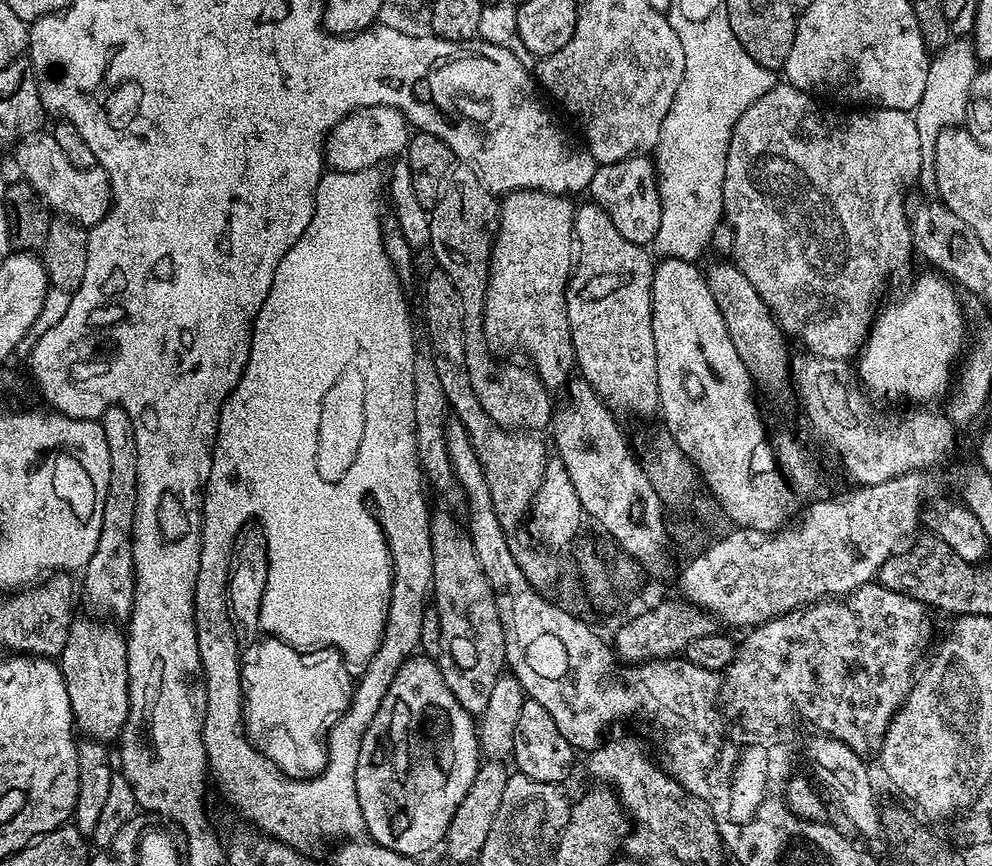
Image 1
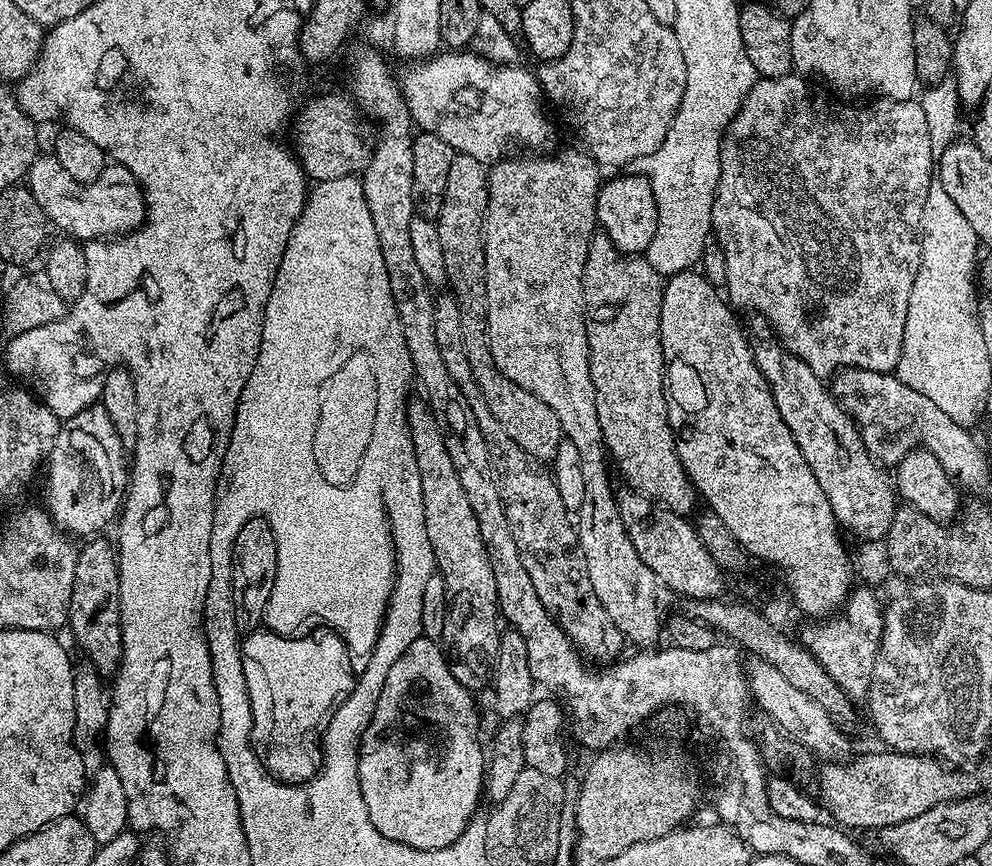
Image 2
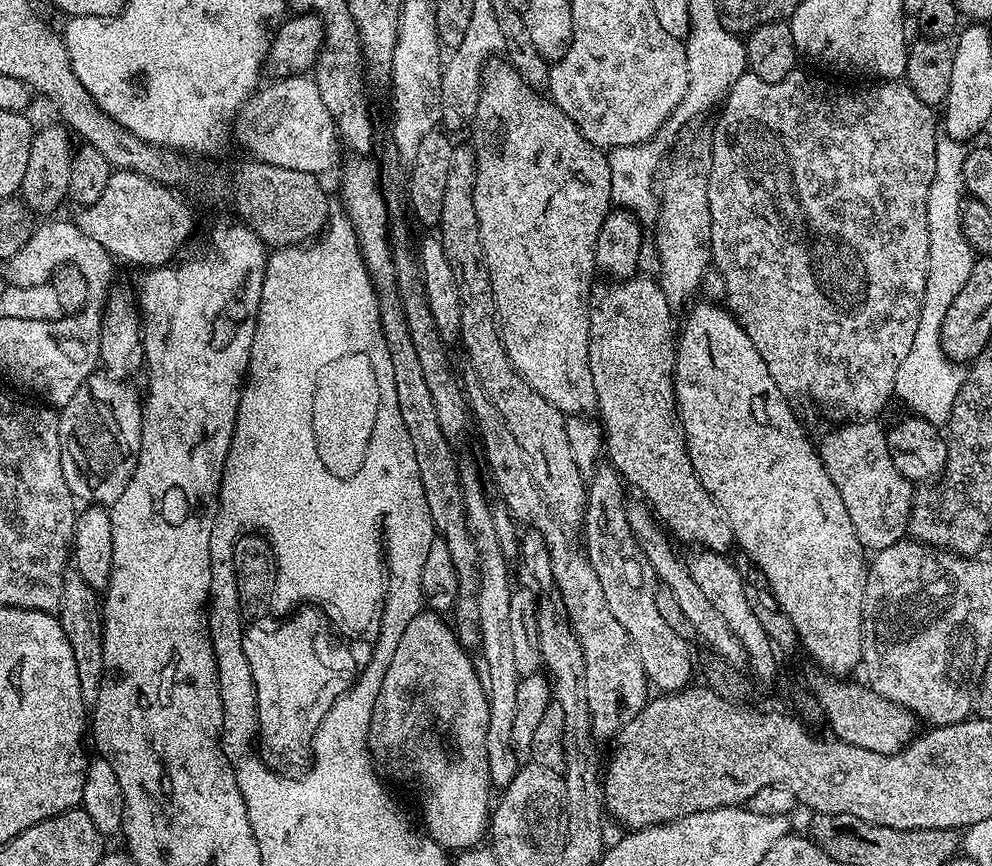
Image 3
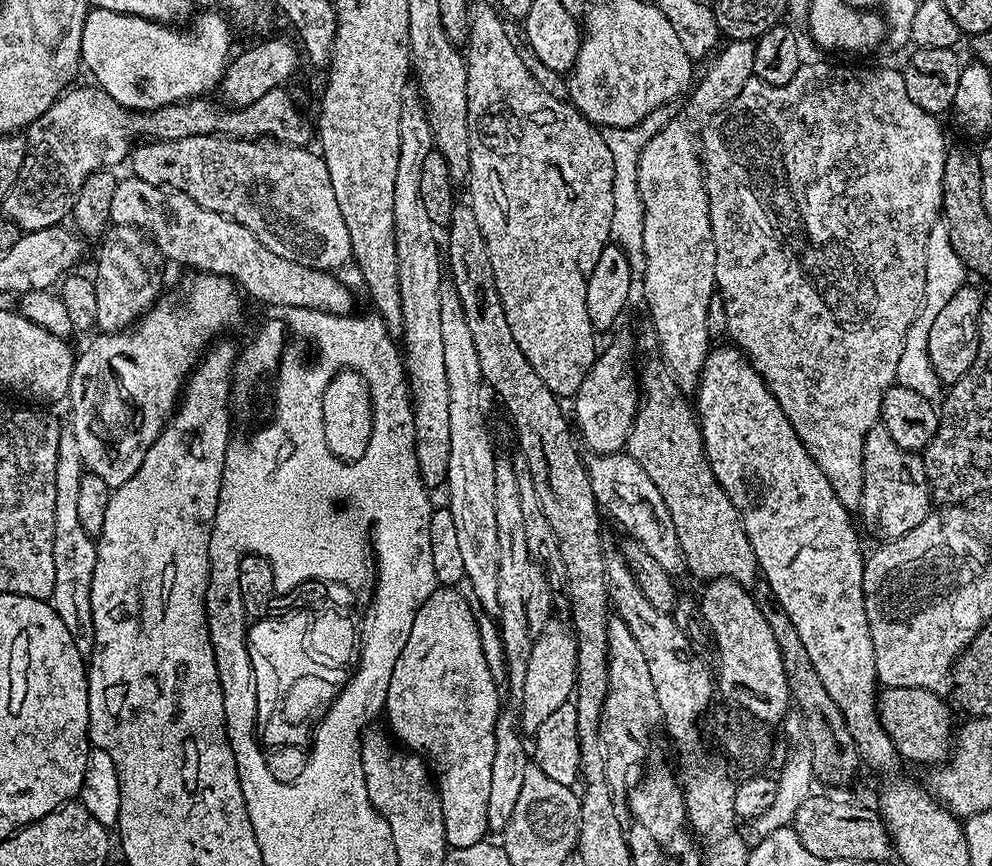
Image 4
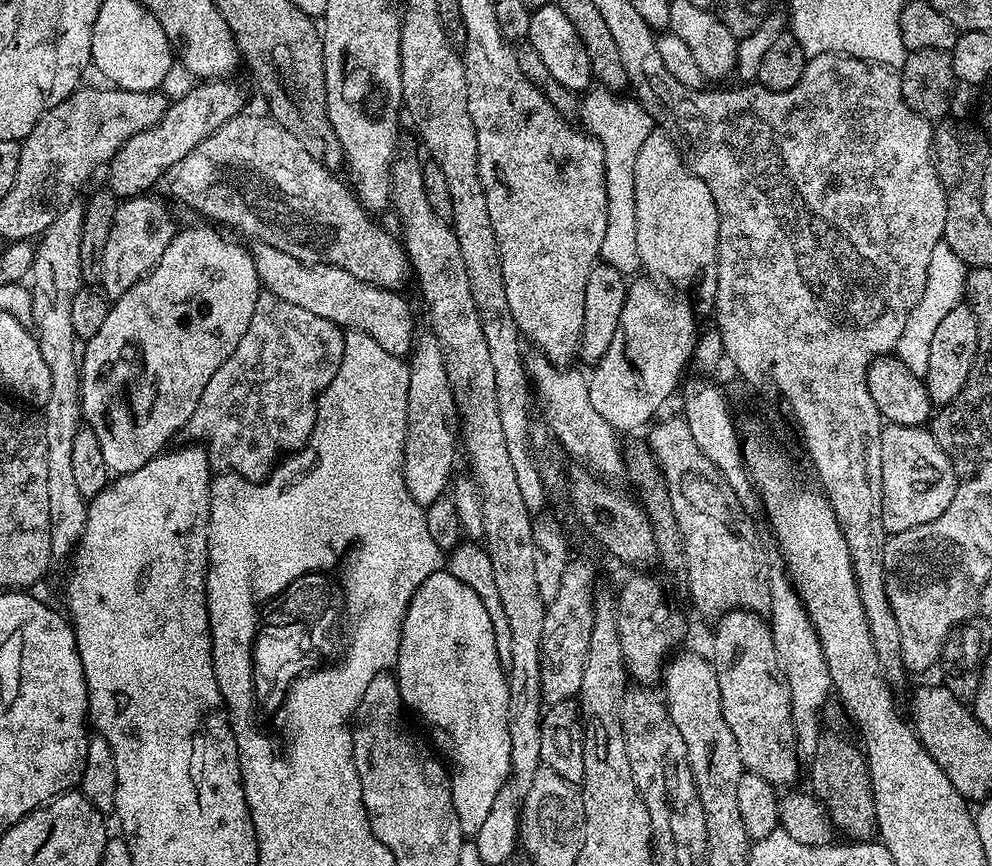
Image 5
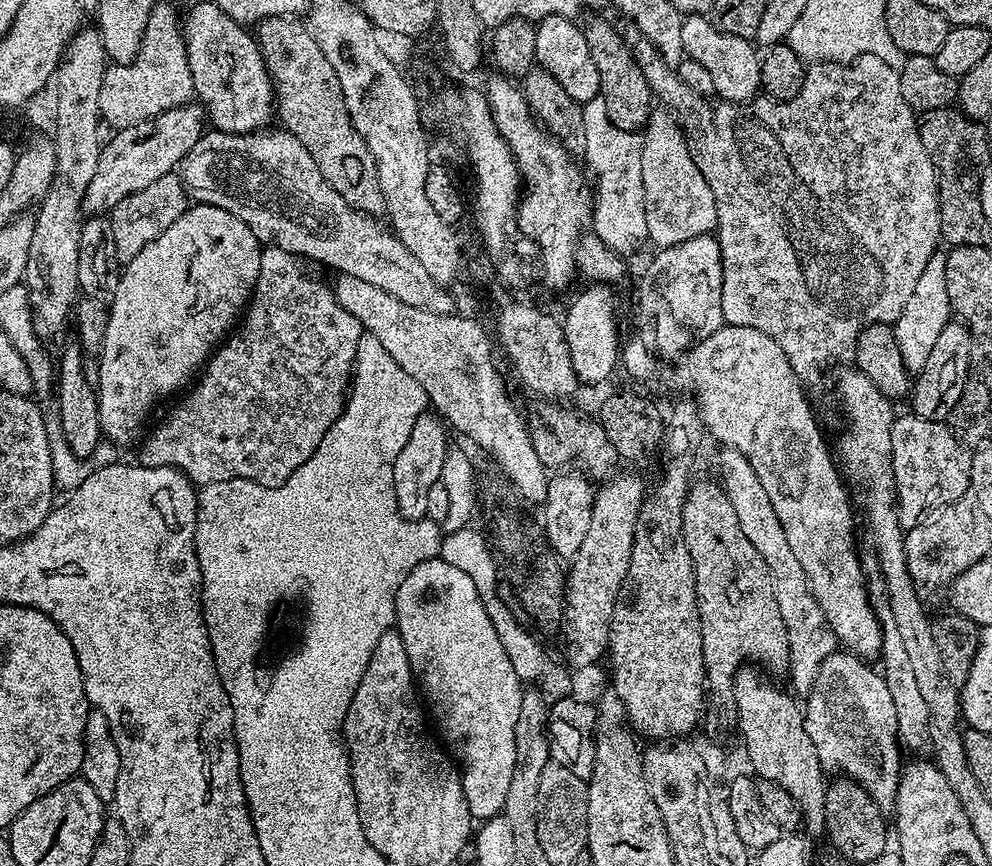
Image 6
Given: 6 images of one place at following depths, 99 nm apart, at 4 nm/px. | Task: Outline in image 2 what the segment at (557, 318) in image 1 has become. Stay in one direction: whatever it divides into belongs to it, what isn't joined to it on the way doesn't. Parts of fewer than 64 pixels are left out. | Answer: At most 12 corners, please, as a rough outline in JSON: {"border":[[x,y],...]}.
{"border":[[501,158],[488,349],[578,446],[576,533],[625,641],[662,636],[598,422],[582,274],[602,168]]}

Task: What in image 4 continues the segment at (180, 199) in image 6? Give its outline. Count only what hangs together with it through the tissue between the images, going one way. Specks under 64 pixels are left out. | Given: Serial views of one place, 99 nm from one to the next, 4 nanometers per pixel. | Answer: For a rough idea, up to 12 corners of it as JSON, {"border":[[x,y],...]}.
{"border":[[109,227],[94,279],[101,333],[132,327],[164,276],[139,228]]}

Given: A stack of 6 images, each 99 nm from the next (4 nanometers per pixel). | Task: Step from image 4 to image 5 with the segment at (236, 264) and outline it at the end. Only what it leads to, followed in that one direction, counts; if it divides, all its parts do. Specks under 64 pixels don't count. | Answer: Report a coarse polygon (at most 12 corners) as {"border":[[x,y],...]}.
{"border":[[256,242],[261,285],[395,356],[418,327],[399,291]]}

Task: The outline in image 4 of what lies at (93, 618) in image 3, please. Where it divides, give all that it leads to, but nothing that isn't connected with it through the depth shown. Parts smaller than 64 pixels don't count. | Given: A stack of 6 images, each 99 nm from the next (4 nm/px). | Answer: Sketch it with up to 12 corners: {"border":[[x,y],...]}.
{"border":[[61,431],[54,474],[50,603],[78,654],[96,641],[90,610],[96,540],[82,530],[85,471]]}

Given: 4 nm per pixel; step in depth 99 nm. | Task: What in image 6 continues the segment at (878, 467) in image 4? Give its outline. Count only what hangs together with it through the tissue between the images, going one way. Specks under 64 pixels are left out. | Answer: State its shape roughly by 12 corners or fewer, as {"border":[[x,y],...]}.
{"border":[[893,419],[901,528],[966,494],[972,452],[947,423]]}

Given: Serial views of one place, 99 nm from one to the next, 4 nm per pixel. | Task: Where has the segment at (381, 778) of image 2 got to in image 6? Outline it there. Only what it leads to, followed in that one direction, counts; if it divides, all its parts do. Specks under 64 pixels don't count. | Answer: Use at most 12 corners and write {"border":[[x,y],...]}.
{"border":[[439,558],[394,628],[460,769],[501,815],[525,689],[473,580]]}

